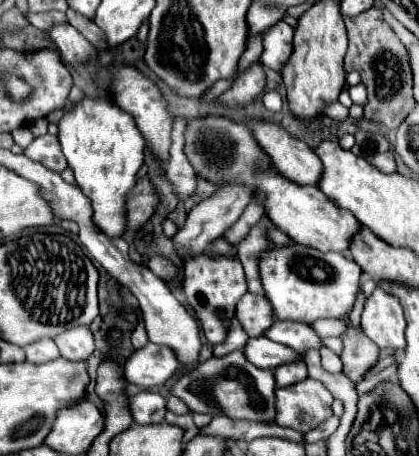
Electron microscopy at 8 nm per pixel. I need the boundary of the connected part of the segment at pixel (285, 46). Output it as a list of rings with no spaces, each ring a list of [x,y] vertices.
[[[282,20],[266,30],[266,34],[262,36],[262,46],[264,46],[262,62],[264,62],[264,66],[278,72],[278,68],[282,66],[282,60],[286,60],[286,56],[290,56],[292,36],[294,36],[294,28]]]

